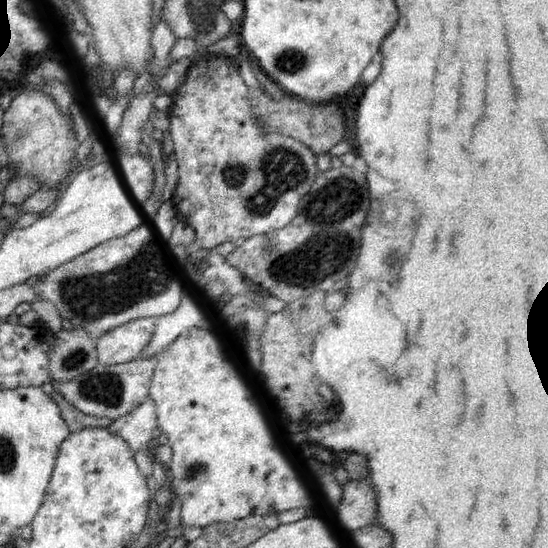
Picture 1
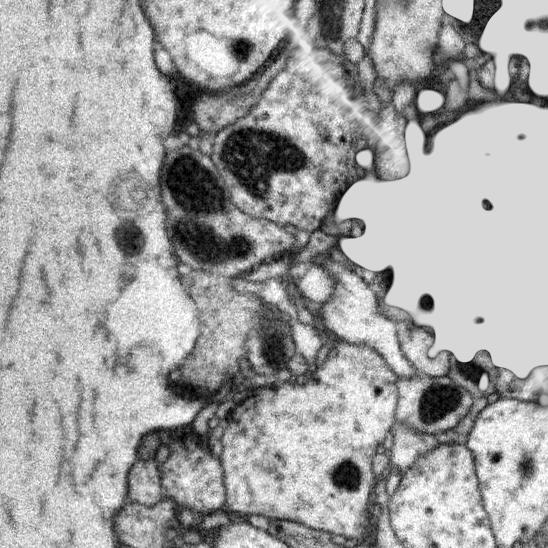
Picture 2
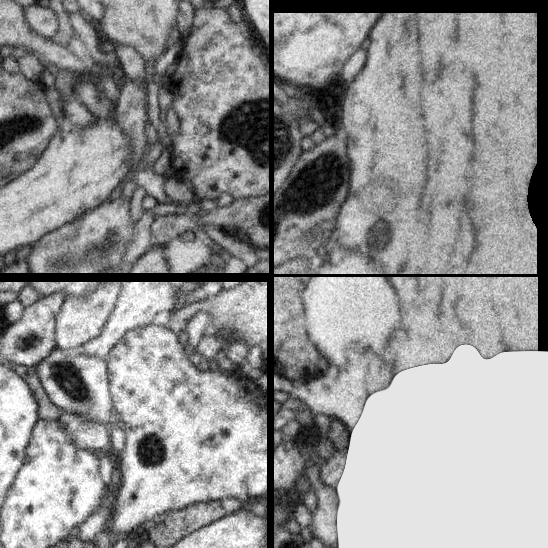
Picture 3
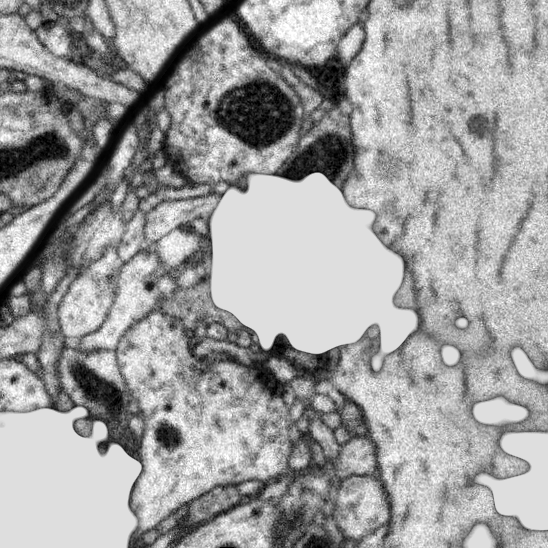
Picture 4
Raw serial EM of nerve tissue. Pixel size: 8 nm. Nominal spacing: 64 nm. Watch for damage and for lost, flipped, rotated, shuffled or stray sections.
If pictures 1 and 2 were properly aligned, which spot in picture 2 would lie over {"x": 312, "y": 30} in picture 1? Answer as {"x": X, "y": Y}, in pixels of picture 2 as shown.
{"x": 224, "y": 16}

